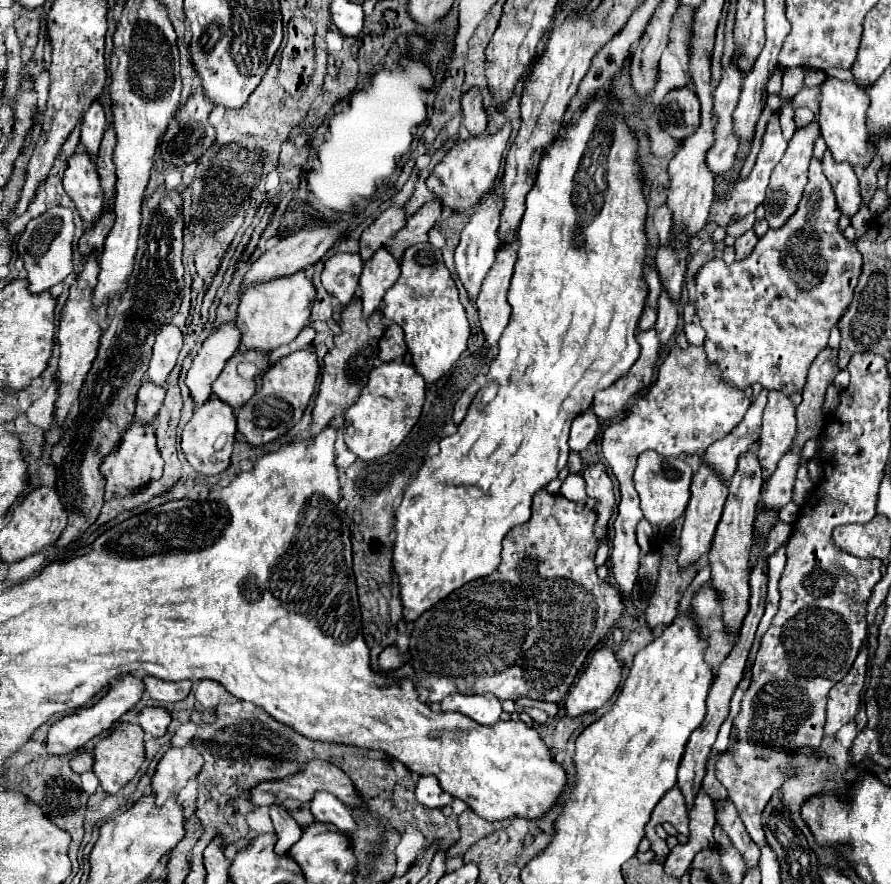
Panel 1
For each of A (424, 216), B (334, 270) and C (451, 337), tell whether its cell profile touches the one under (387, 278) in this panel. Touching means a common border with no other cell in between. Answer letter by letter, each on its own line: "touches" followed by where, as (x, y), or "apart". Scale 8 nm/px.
A: touches (391, 253)
B: touches (359, 278)
C: touches (392, 285)

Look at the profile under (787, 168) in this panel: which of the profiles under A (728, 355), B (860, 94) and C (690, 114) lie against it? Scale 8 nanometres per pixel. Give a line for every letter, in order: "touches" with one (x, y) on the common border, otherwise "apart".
A: touches (799, 200)
B: touches (818, 127)
C: apart

